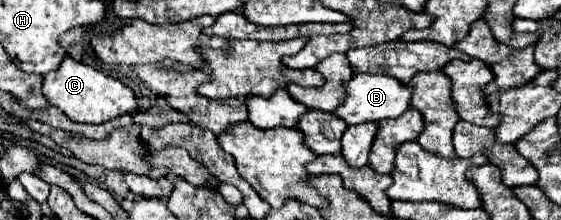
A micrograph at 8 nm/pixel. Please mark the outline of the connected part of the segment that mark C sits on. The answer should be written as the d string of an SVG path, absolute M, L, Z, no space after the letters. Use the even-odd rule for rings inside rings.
M65 59L61 67L43 79L43 95L45 99L61 109L71 121L75 123L107 123L119 115L133 113L137 109L137 99L131 87L123 85L121 81L115 81L113 77L107 77L99 71L95 71L89 65L77 63L73 59Z

